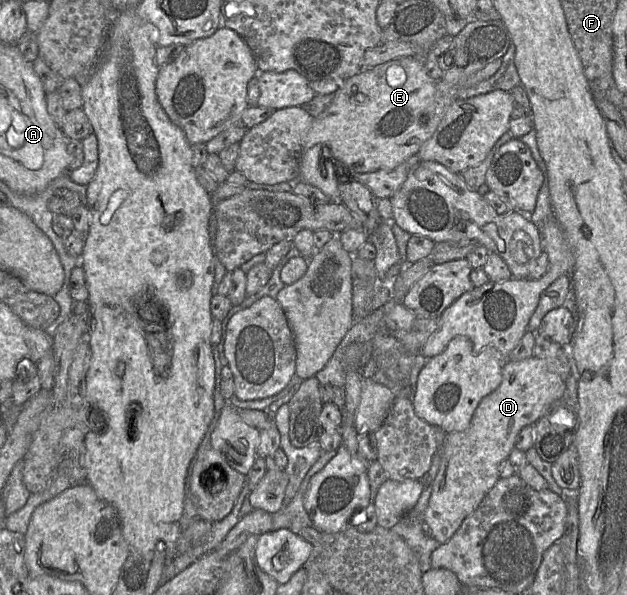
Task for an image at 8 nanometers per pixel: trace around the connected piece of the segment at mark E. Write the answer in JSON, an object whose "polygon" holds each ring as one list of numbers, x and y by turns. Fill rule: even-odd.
{"polygon":[[408,56,396,58,345,79,334,93,329,106,314,117,304,140,298,180,322,190,330,202,341,203,338,190,343,170,350,173,369,173,391,170,417,155,420,147,432,137,447,109,455,100,438,97,436,80,426,72,424,60]]}

